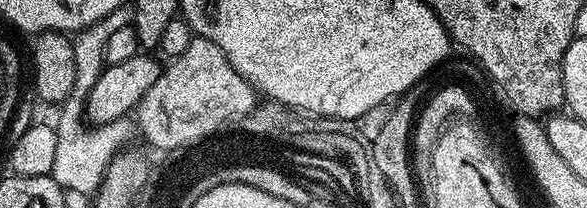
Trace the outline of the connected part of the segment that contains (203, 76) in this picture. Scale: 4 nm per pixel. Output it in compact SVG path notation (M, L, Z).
M192 37L189 48L160 73L157 84L139 101L137 130L159 150L179 150L202 143L211 127L234 115L248 114L257 105L257 91L229 64L225 52L205 38Z

